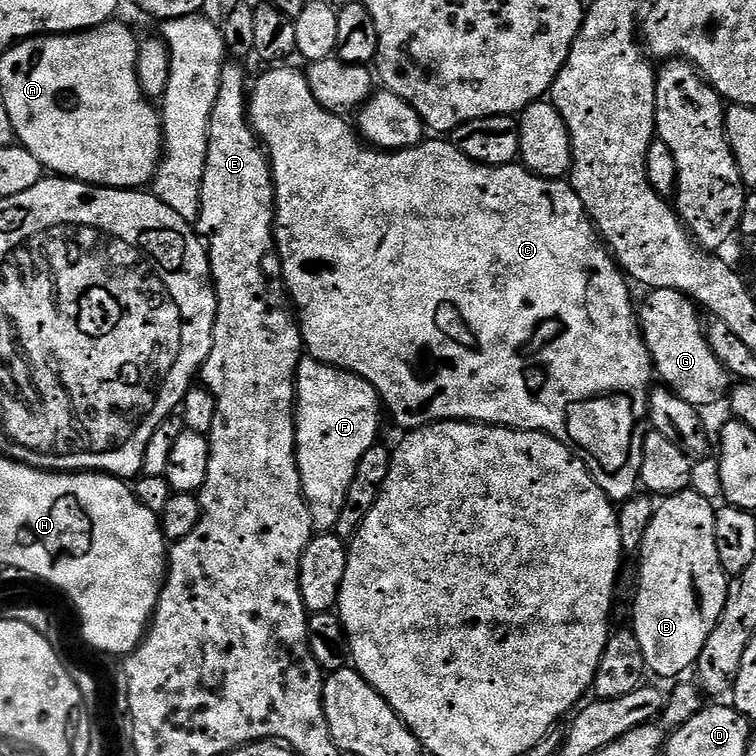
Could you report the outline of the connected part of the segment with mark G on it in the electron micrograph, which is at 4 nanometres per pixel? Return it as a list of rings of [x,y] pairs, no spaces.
[[[653,288],[638,308],[640,333],[652,355],[652,366],[672,392],[696,408],[707,410],[711,404],[727,397],[730,392],[728,371],[714,358],[710,342],[704,333],[701,313],[697,305],[678,290]]]

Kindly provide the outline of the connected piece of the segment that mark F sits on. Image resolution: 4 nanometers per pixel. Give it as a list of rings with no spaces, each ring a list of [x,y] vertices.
[[[301,359],[296,371],[296,465],[317,533],[328,534],[335,529],[362,454],[377,447],[380,412],[382,416],[380,395],[370,382],[329,364]]]

